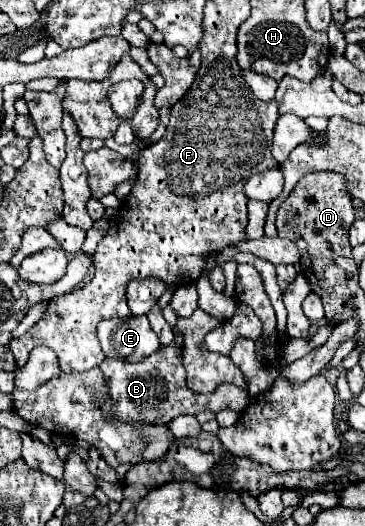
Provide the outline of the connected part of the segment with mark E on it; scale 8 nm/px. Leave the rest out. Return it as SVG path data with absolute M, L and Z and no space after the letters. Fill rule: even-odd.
M145 316L105 320L97 326L97 334L107 358L119 358L131 364L157 352L161 346Z

